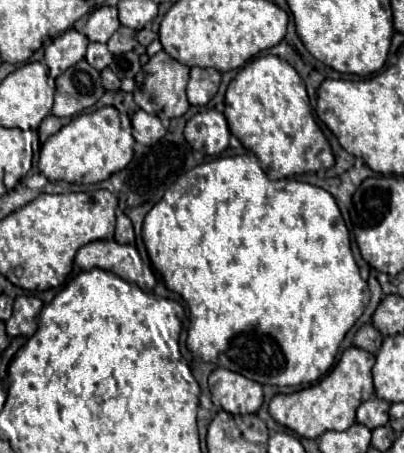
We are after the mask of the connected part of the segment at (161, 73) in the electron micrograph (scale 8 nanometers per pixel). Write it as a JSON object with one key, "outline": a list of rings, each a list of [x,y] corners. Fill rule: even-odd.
{"outline":[[[159,51],[149,59],[147,65],[141,67],[141,71],[135,77],[135,91],[133,91],[135,103],[143,111],[157,115],[167,125],[171,119],[181,117],[189,109],[189,101],[185,93],[187,83],[189,83],[189,67],[171,59],[165,51]]]}

